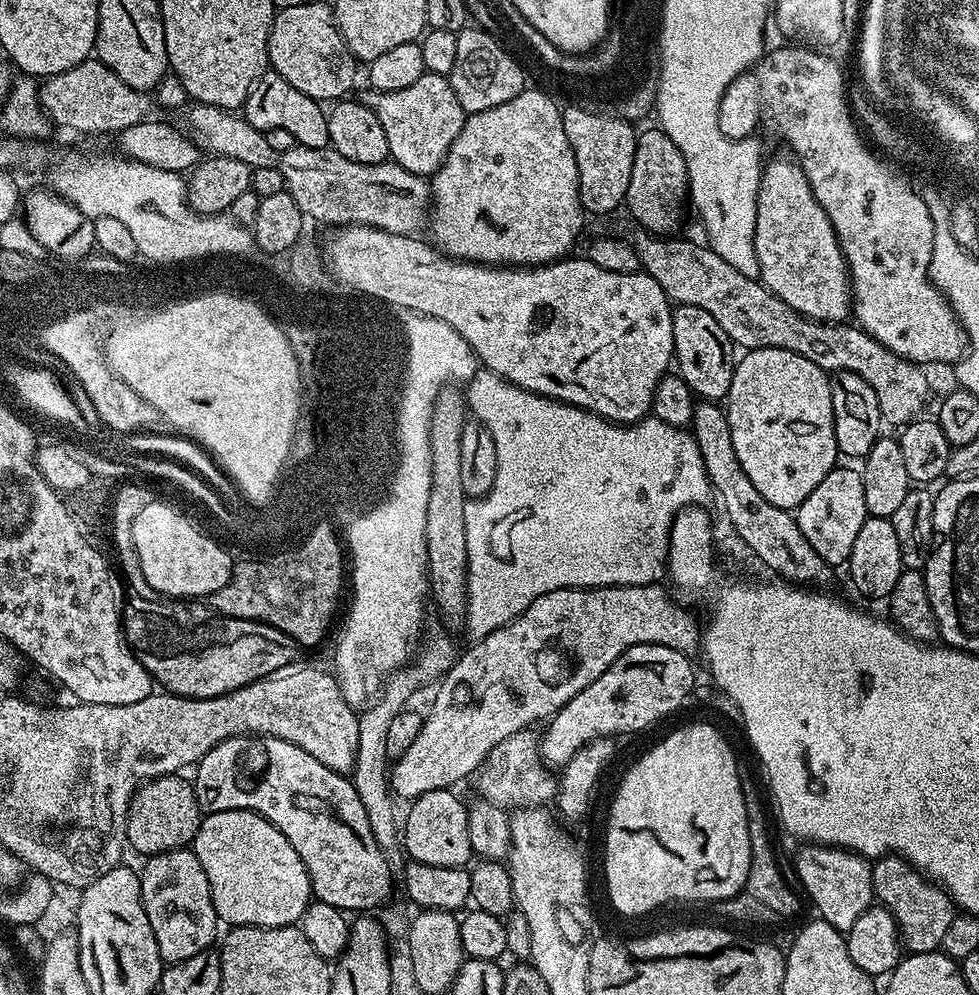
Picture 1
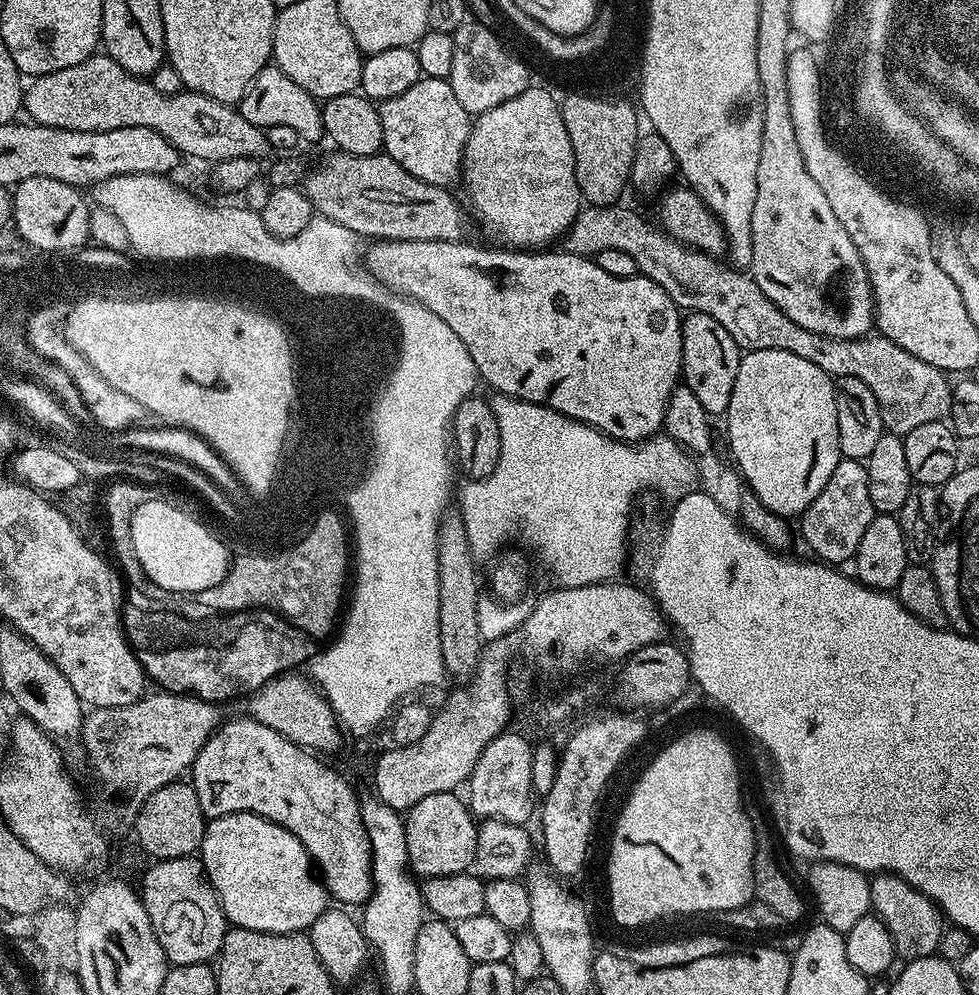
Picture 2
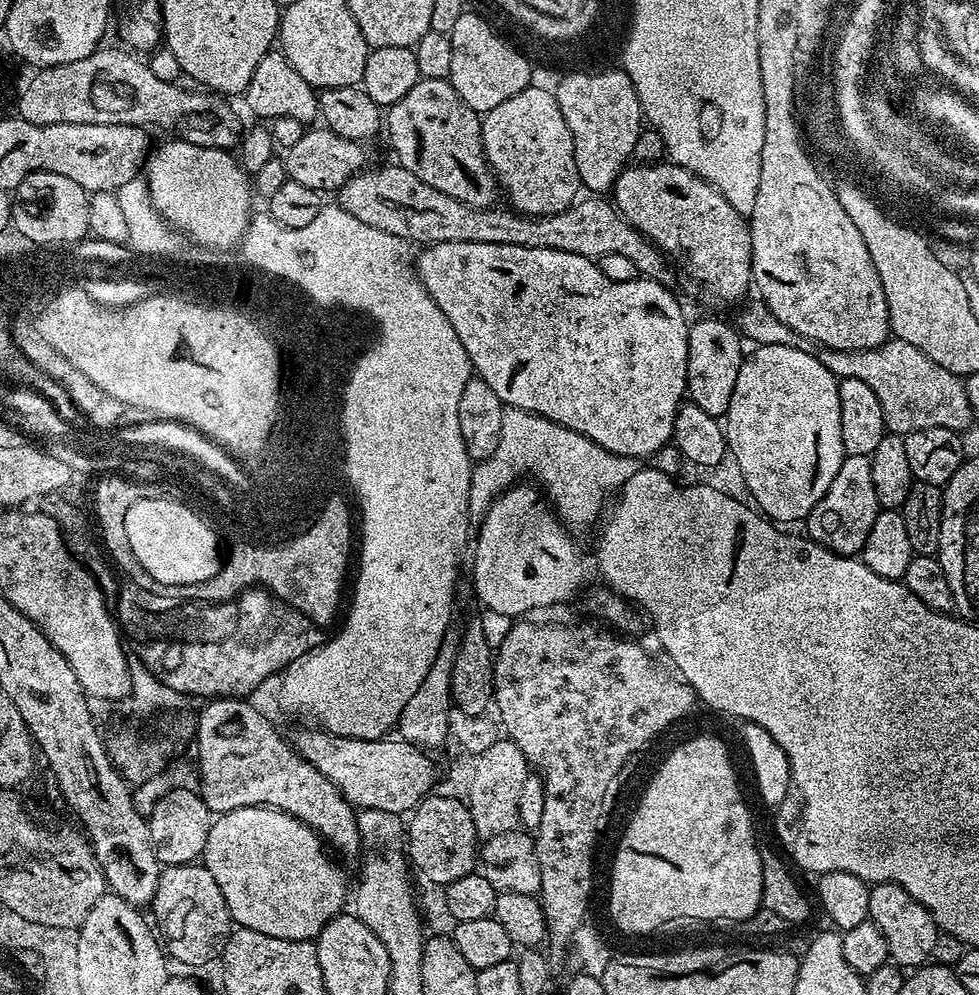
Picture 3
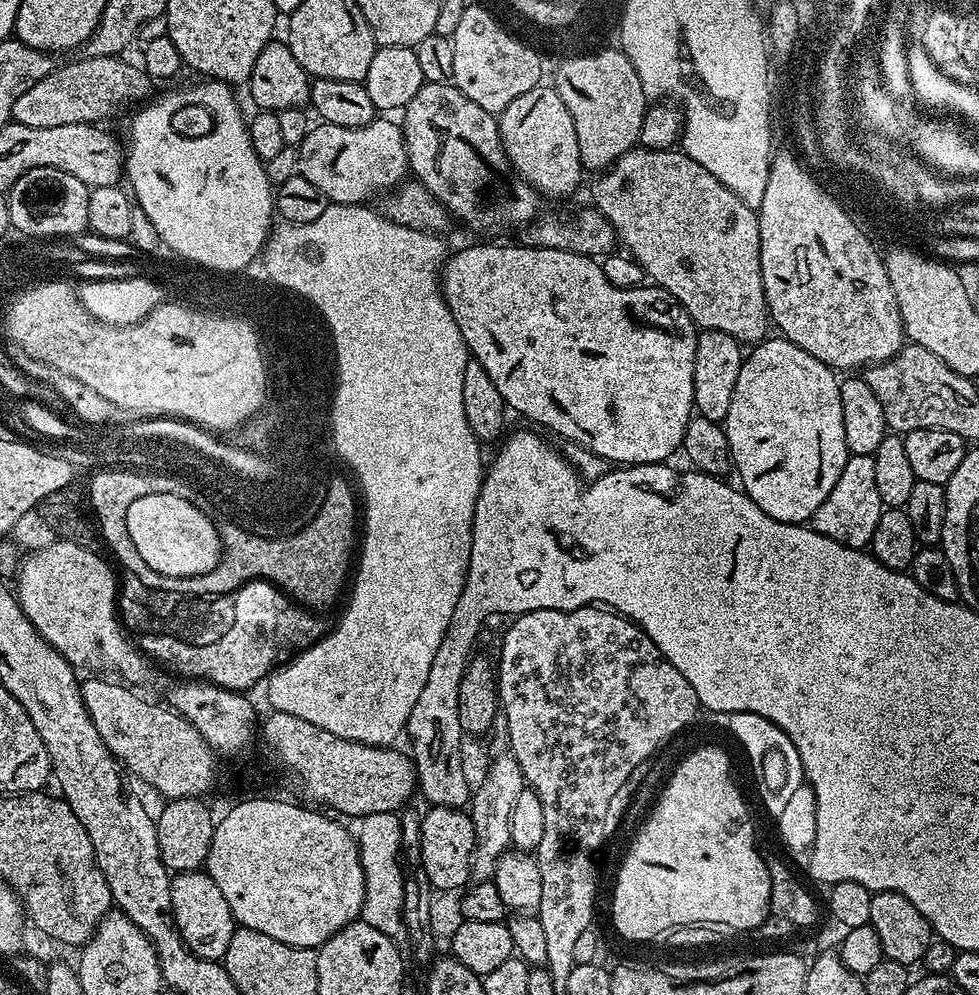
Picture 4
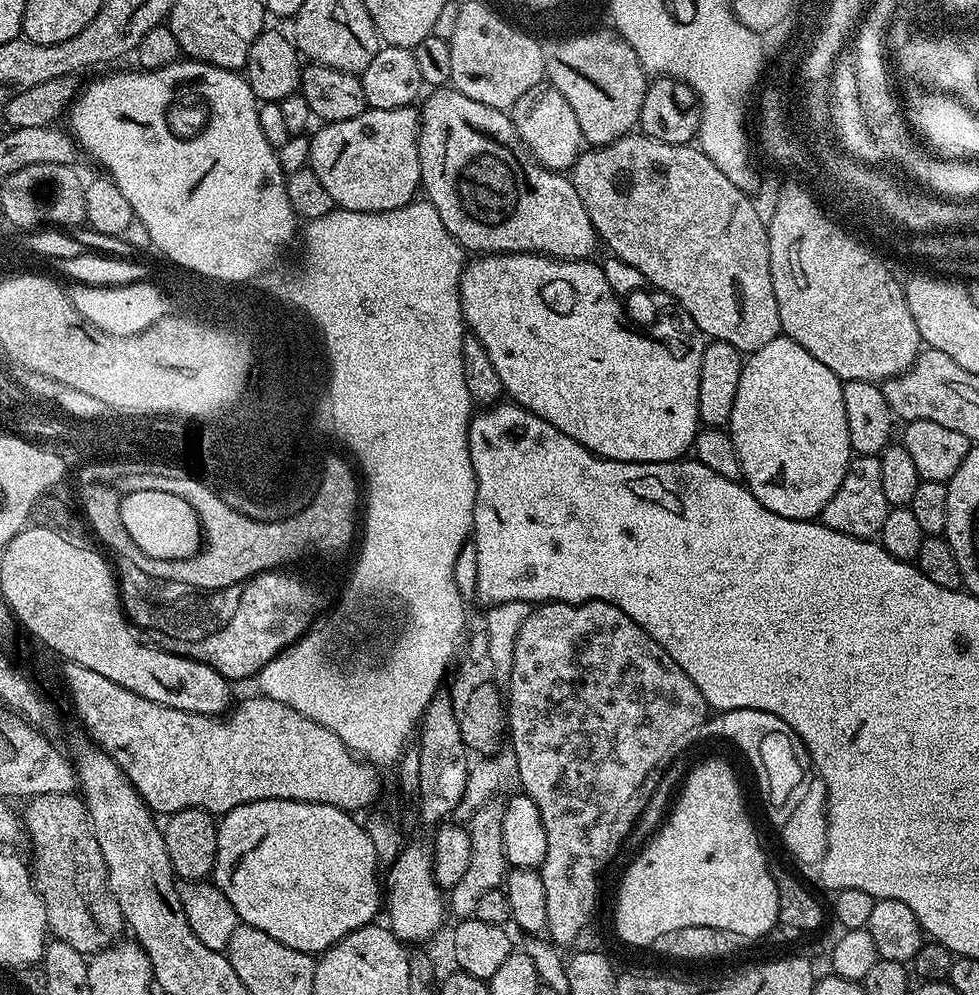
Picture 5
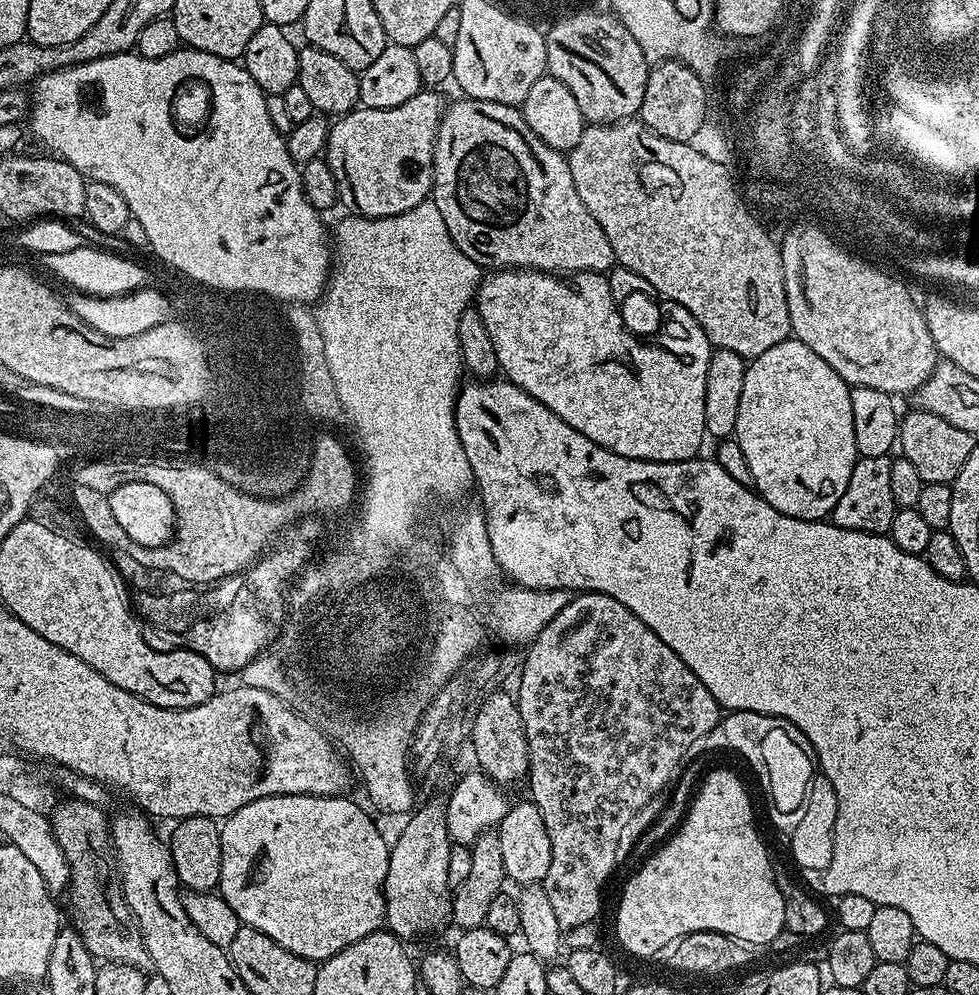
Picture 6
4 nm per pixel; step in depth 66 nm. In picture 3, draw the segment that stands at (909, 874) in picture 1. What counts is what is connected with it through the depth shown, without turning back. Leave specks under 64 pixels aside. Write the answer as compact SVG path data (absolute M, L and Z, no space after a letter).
M873 884L868 889L868 897L868 919L874 926L878 926L878 930L882 930L891 963L899 964L905 970L915 970L929 963L934 942L938 942L942 935L932 912L897 884Z

